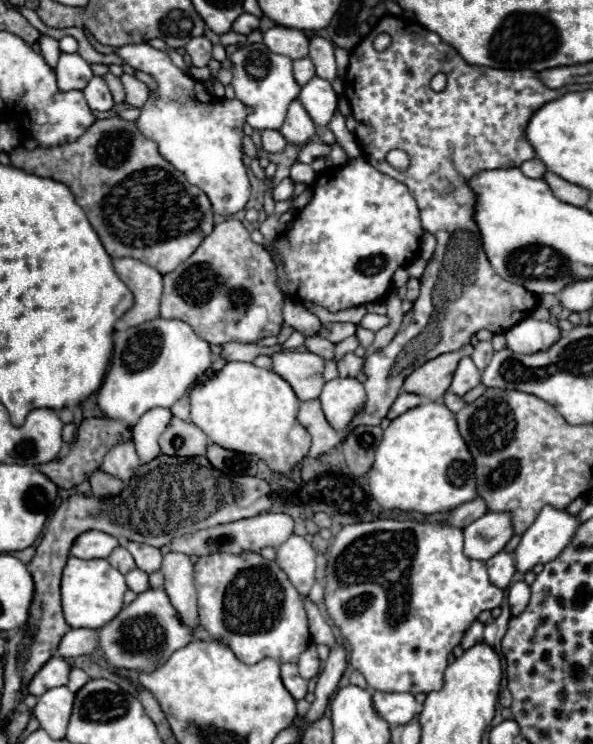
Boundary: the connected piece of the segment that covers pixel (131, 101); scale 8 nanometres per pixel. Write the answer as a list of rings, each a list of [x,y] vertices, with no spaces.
[[[124,73],[120,79],[122,79],[124,91],[126,91],[126,101],[124,101],[124,103],[128,103],[130,107],[140,107],[140,105],[144,105],[144,101],[148,99],[150,89],[148,89],[142,81],[138,81],[134,75],[126,75],[126,73]]]

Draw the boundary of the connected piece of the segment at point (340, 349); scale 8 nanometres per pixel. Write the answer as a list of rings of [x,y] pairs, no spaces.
[[[356,335],[346,337],[344,341],[340,341],[340,343],[336,345],[336,359],[340,359],[344,353],[352,353],[356,347],[358,347],[358,339],[356,339]]]

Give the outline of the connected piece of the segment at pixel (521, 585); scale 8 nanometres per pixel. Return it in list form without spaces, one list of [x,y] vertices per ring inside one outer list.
[[[514,581],[508,589],[508,603],[512,609],[512,615],[520,615],[530,601],[530,587],[526,581]]]

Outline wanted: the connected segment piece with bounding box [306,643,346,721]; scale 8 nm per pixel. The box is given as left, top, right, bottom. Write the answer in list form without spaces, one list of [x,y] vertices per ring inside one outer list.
[[[336,643],[330,649],[330,657],[326,661],[326,667],[324,667],[322,675],[318,677],[316,691],[314,691],[316,701],[312,703],[312,707],[310,707],[308,715],[306,715],[306,721],[316,721],[316,717],[322,717],[324,715],[326,705],[328,705],[328,699],[336,691],[338,681],[340,681],[344,669],[346,669],[346,649],[344,649],[342,643]]]

